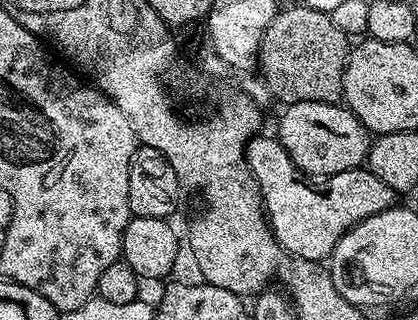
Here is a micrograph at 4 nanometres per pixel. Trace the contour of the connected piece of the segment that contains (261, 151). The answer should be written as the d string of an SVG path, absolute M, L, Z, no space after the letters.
M257 136L248 143L248 167L258 180L264 212L278 244L293 258L323 263L354 224L397 205L398 195L367 168L332 174L319 180L304 174L275 136Z

